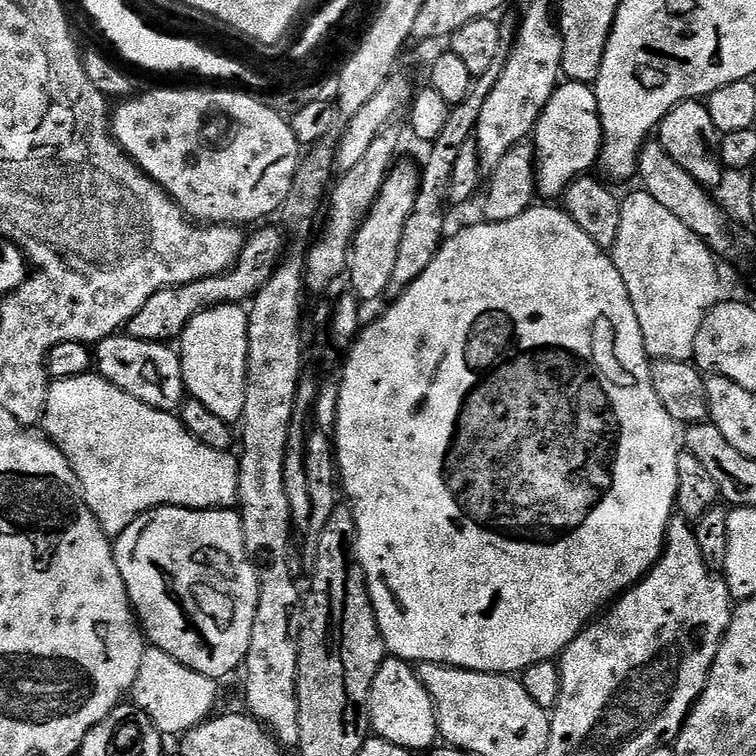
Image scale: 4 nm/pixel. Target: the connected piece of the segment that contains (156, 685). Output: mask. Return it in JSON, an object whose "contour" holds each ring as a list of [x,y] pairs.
{"contour":[[[148,646],[145,647],[142,666],[134,685],[134,703],[146,713],[161,734],[183,734],[197,728],[213,715],[216,688],[217,681],[211,680],[209,676],[190,670],[161,648]]]}

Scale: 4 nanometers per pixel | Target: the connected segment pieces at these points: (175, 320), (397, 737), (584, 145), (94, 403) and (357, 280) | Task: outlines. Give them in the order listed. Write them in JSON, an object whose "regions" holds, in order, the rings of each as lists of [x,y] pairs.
{"regions":[[[[268,226],[257,227],[255,229],[257,232],[245,239],[240,257],[222,275],[195,280],[189,284],[183,284],[180,288],[158,290],[158,294],[154,294],[154,298],[150,298],[150,302],[146,302],[146,306],[142,306],[142,310],[138,310],[134,318],[130,318],[130,322],[126,325],[126,335],[155,344],[172,342],[182,335],[184,327],[198,314],[223,304],[240,306],[251,301],[268,285],[270,278],[280,269],[281,260],[286,256],[284,252],[285,233],[283,231],[280,233],[276,228],[264,227]]],[[[395,658],[383,660],[378,674],[372,679],[372,689],[368,695],[366,711],[371,731],[379,739],[394,742],[394,746],[413,750],[419,750],[419,748],[428,750],[438,740],[436,707],[428,693],[427,683],[421,677],[419,680],[412,668],[415,667],[407,660]]],[[[561,83],[546,102],[534,133],[536,191],[541,197],[563,197],[571,182],[591,173],[595,164],[597,167],[604,142],[599,115],[595,91],[587,84]]],[[[99,374],[52,380],[48,386],[42,428],[45,428],[47,439],[70,462],[86,506],[94,518],[98,518],[109,538],[122,535],[135,522],[136,516],[143,517],[154,508],[228,510],[237,503],[240,466],[231,451],[219,452],[198,442],[198,438],[188,433],[179,415],[159,412],[157,408],[146,406],[146,402],[138,402],[138,398],[118,390],[118,386]]],[[[397,163],[392,171],[388,173],[386,182],[382,186],[374,206],[368,211],[368,217],[360,223],[360,228],[356,231],[356,237],[352,239],[352,250],[348,257],[346,276],[347,279],[352,279],[353,289],[351,288],[351,291],[360,302],[376,300],[380,295],[383,297],[387,293],[390,282],[394,278],[394,266],[398,263],[398,250],[401,249],[401,239],[406,227],[406,220],[410,218],[410,212],[418,196],[420,175],[421,169],[417,165]]]]}

